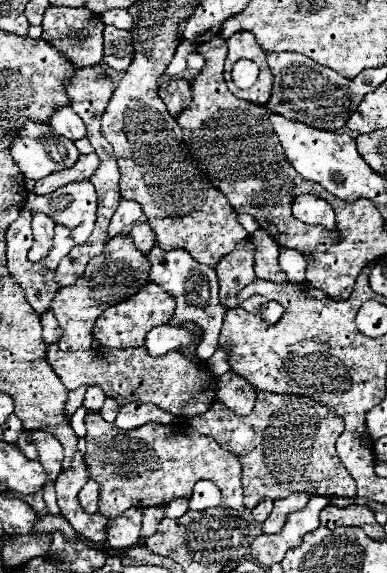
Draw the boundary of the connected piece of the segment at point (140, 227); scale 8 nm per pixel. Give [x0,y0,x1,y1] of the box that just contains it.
[131,222,155,254]

